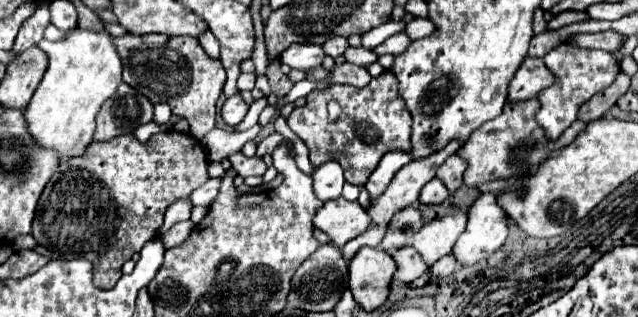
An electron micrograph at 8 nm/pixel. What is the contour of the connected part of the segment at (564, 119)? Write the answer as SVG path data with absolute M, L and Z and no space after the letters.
M559 44L551 52L547 52L543 62L555 74L557 80L551 88L545 88L545 90L539 92L537 98L541 102L541 110L537 112L535 118L545 128L547 136L551 140L555 140L555 138L561 136L561 132L567 126L571 126L575 122L577 110L583 102L587 102L593 94L611 86L611 82L615 80L615 76L619 72L619 66L617 66L617 60L611 52L585 50L585 48L577 48L577 46L569 46L569 44Z

